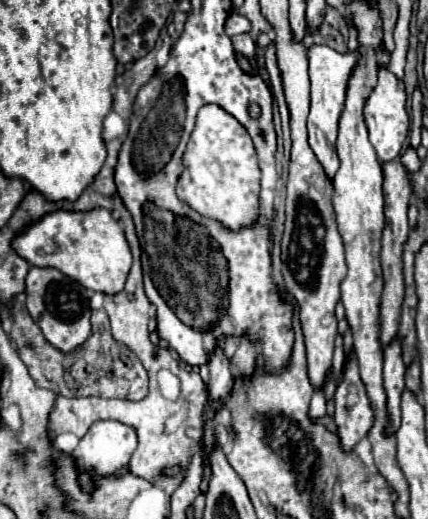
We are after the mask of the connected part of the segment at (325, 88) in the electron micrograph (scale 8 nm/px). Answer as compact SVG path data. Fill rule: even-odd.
M312 45L308 47L308 61L310 61L310 83L312 83L312 105L308 115L308 141L312 151L316 153L318 161L322 163L326 175L332 179L340 167L340 159L336 153L336 137L338 137L338 119L344 109L344 97L348 87L350 71L360 59L360 51L352 53L338 53L328 45Z

